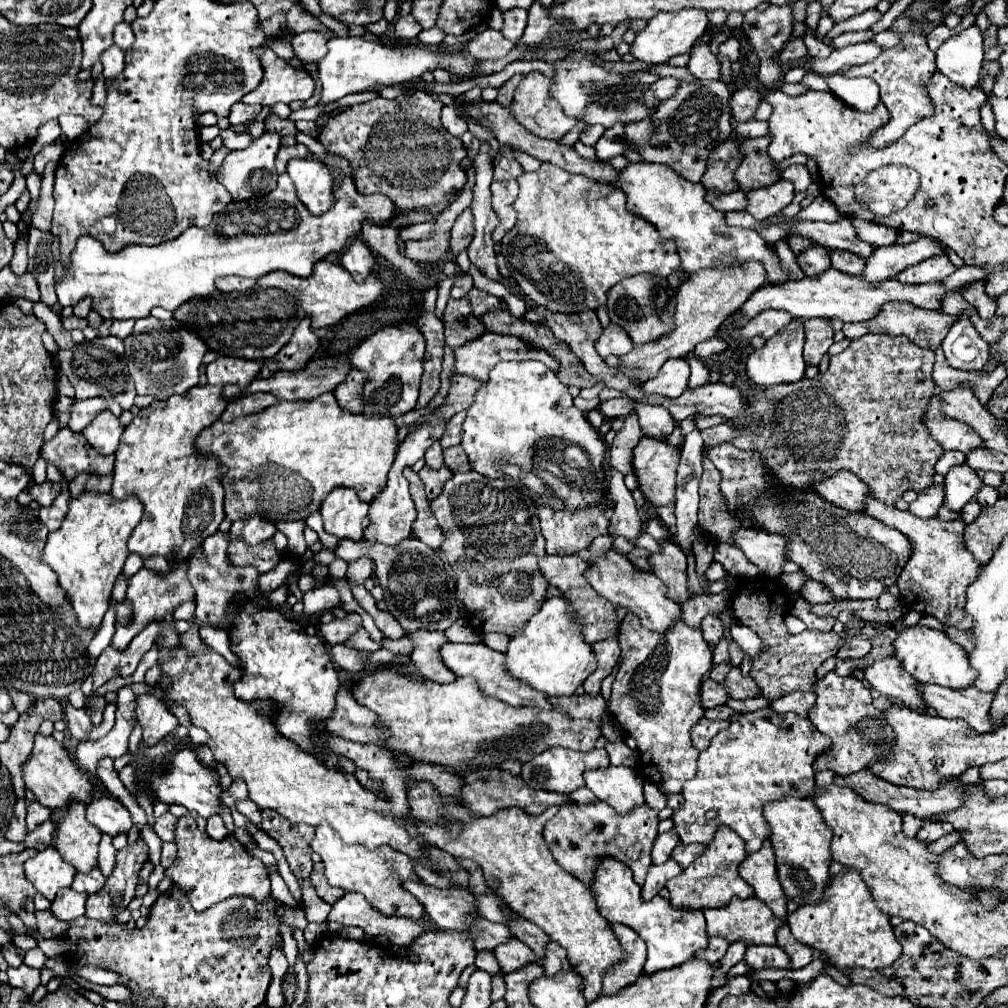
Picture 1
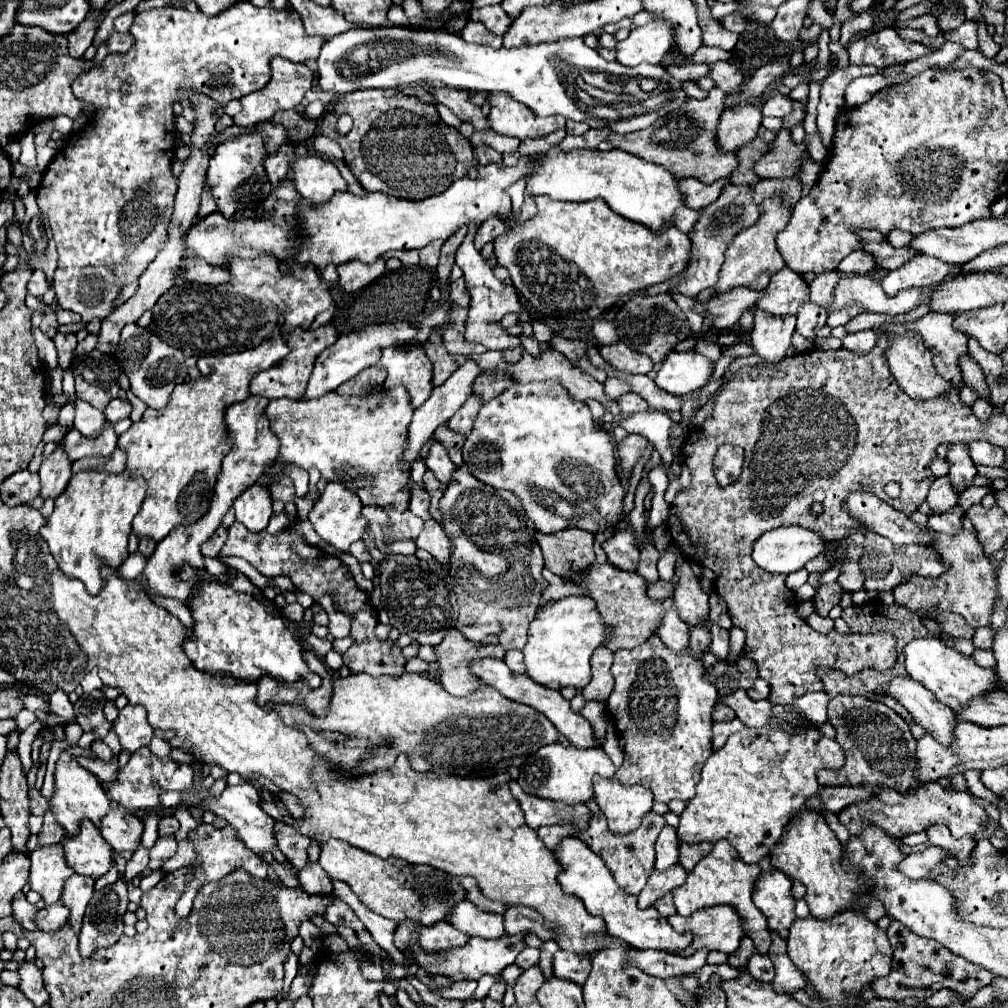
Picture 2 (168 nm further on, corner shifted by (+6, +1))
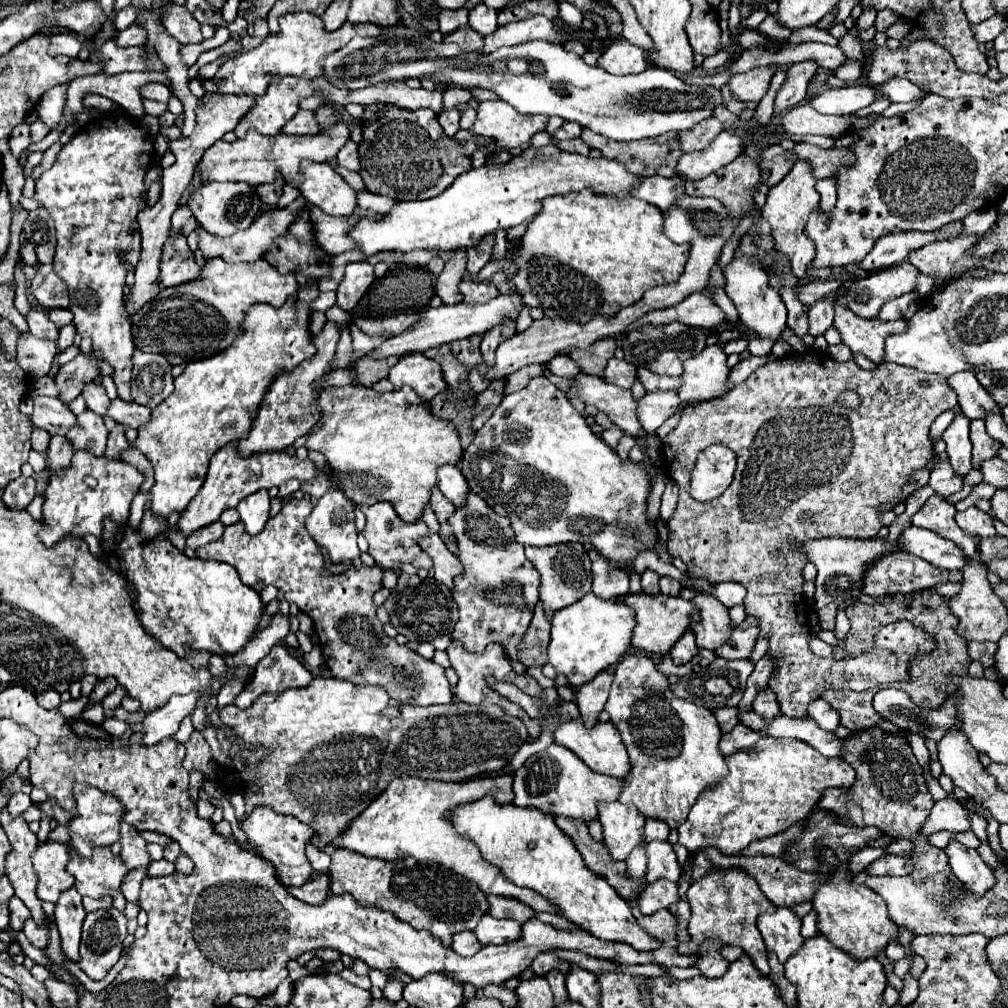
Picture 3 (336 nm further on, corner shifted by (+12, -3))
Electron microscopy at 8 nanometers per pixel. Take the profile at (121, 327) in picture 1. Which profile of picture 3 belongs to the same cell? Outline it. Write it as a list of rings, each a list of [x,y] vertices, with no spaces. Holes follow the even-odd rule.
[[[53,436],[49,444],[49,454],[47,462],[51,466],[51,472],[57,472],[61,468],[67,468],[73,456],[73,446],[65,436]]]

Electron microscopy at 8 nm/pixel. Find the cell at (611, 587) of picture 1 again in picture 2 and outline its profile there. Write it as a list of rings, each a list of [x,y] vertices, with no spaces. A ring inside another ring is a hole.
[[[663,598],[663,600],[659,600],[659,604],[663,608],[663,620],[655,628],[655,634],[671,650],[675,650],[675,652],[685,650],[687,644],[689,644],[689,628],[687,628],[687,624],[679,618],[675,606],[671,606],[671,598]]]

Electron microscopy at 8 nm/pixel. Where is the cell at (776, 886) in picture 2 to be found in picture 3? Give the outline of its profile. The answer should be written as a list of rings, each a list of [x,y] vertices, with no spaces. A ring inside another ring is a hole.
[[[781,906],[773,914],[761,914],[757,926],[763,934],[767,950],[775,952],[783,964],[793,954],[797,954],[805,942],[801,936],[801,918],[795,916],[789,908]]]

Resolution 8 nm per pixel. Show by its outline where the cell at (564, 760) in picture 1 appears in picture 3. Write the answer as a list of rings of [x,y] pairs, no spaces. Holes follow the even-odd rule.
[[[551,744],[543,752],[531,756],[523,768],[515,772],[513,792],[517,806],[535,806],[539,810],[545,810],[553,816],[563,816],[571,820],[583,820],[591,822],[597,820],[597,804],[599,802],[615,802],[621,794],[623,782],[619,778],[603,776],[589,766],[585,766],[571,750],[559,744]]]

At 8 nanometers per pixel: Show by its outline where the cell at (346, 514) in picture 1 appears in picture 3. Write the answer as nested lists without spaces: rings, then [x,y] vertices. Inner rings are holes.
[[[331,488],[319,498],[317,506],[313,508],[309,518],[305,520],[305,528],[307,528],[309,536],[317,542],[317,546],[321,546],[329,552],[329,558],[333,564],[339,564],[343,560],[353,560],[355,556],[359,556],[353,510],[355,510],[355,506],[343,496],[343,492]]]

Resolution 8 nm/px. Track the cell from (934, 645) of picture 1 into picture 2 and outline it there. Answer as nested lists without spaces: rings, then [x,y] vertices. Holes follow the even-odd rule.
[[[915,638],[905,648],[905,670],[911,678],[919,680],[927,690],[935,694],[935,698],[949,708],[957,710],[967,706],[967,702],[979,694],[985,694],[997,686],[995,672],[989,668],[979,668],[969,656],[949,648],[941,638]]]

